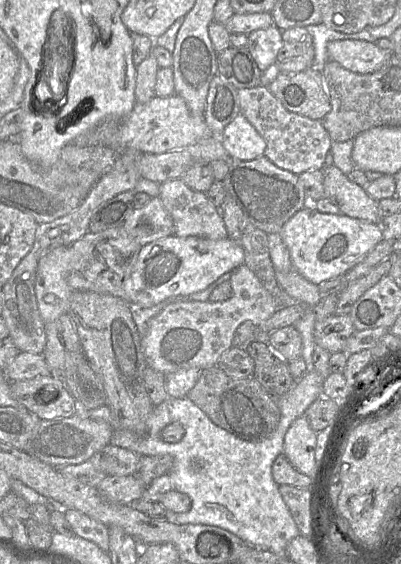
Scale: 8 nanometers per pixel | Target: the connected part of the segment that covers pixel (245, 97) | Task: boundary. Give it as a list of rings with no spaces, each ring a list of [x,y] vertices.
[[[263,85],[238,89],[237,95],[240,113],[265,140],[264,156],[266,158],[276,166],[296,175],[323,169],[326,155],[333,141],[321,120],[310,119],[287,110],[269,88]]]

